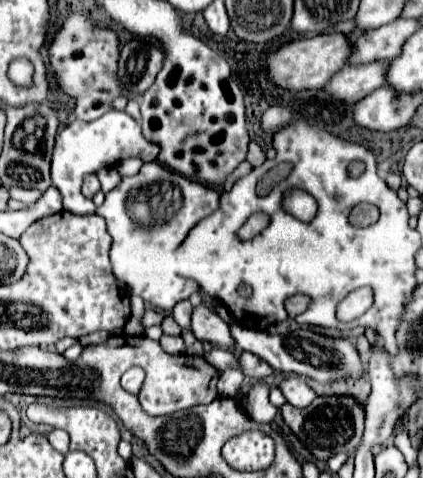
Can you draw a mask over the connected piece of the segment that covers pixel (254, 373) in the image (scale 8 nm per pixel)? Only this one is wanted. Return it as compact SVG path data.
M242 353L240 355L240 365L242 365L242 373L252 381L262 381L268 375L272 375L270 365L266 365L262 359L254 357L252 353Z

